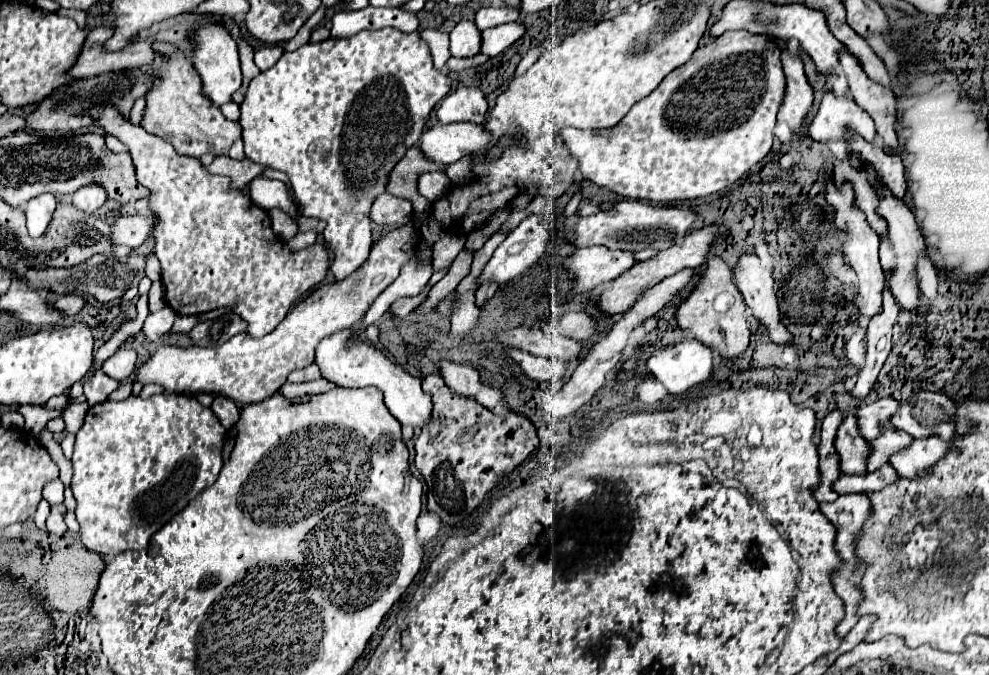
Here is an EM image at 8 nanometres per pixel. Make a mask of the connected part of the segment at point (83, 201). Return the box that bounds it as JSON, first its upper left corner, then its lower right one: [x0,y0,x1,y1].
[72,187,106,215]

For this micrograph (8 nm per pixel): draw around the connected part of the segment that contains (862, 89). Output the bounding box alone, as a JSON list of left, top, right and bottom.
[840,53,898,147]

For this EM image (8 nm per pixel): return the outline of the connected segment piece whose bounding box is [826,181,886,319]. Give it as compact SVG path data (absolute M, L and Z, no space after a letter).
M834 181L828 183L828 187L826 187L826 199L836 209L834 221L836 221L838 229L846 233L846 245L844 245L844 253L846 255L844 257L846 257L848 265L856 271L858 281L860 281L858 283L856 305L860 307L860 315L866 317L866 319L870 319L870 317L874 317L880 311L882 291L886 287L886 279L884 279L884 273L882 273L882 267L880 267L880 261L878 261L878 245L880 245L880 239L868 227L866 217L862 217L862 213L852 205L852 187L850 185L844 185L842 189L836 189Z

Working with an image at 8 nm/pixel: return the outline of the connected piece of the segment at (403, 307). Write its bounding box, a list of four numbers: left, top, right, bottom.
[388,285,430,319]

